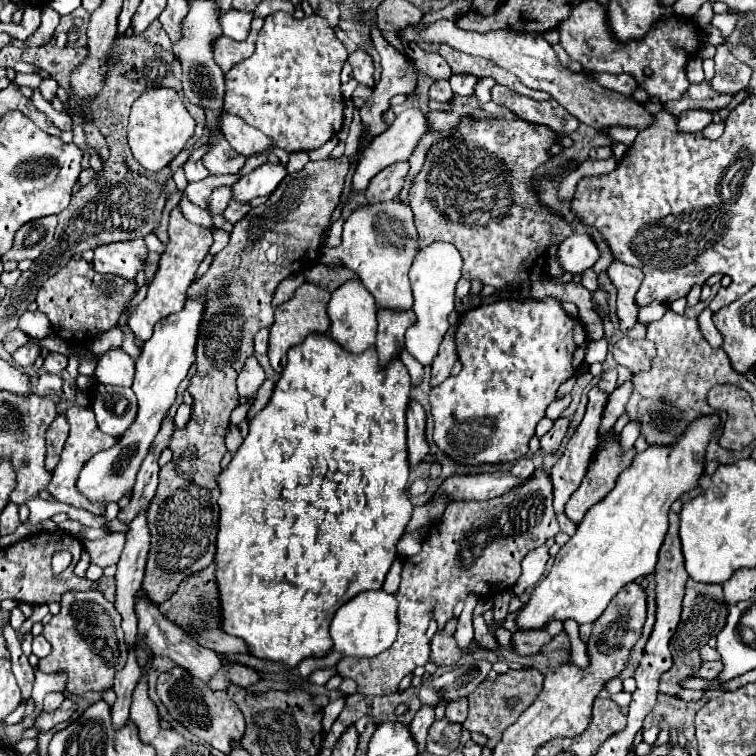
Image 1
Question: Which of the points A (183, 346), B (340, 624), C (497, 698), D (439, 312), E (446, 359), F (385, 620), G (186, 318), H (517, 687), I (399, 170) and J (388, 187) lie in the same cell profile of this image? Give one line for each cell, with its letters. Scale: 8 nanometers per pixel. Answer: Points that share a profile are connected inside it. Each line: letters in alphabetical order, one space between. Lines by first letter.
A G
B F
C H
D
E
I J

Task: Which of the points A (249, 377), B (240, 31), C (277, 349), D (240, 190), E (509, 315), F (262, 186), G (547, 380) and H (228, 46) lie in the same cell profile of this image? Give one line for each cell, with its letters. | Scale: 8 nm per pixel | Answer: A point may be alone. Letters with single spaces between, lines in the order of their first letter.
A
B
C
D F
E G
H

